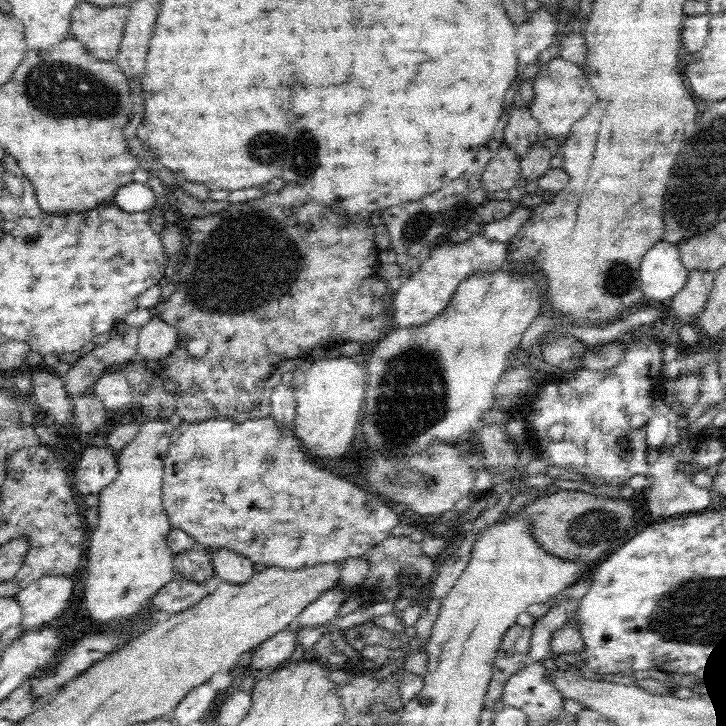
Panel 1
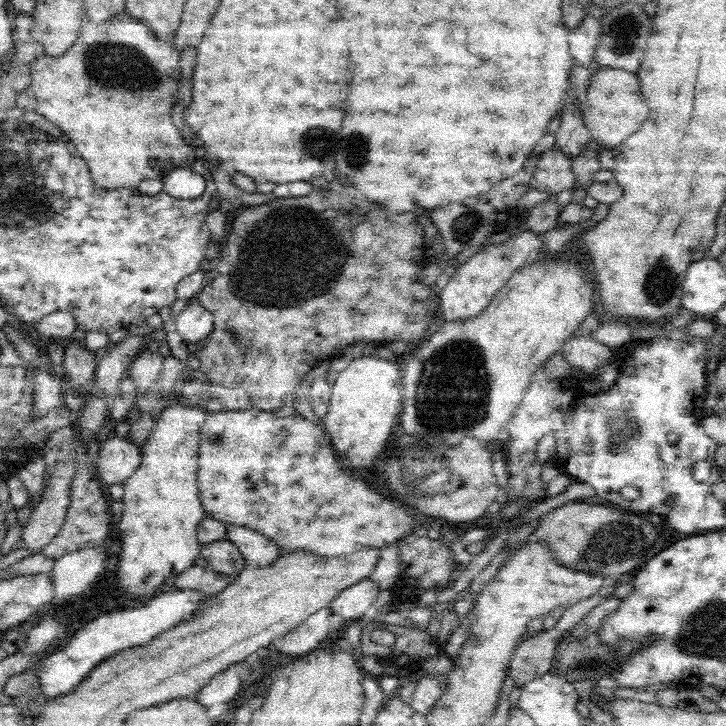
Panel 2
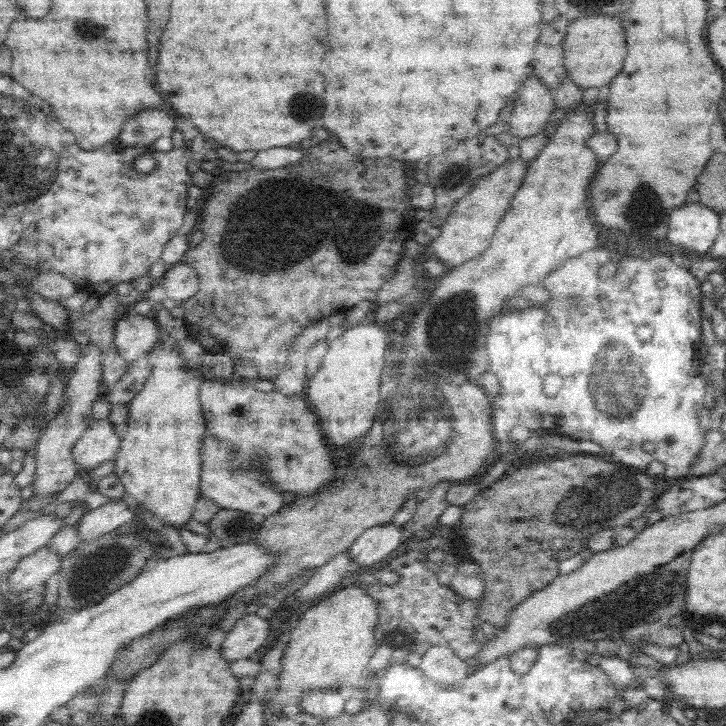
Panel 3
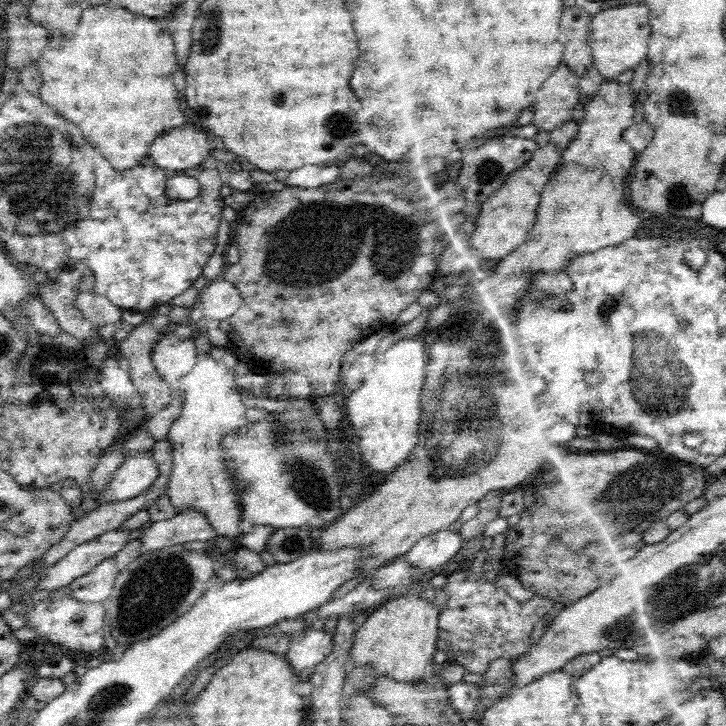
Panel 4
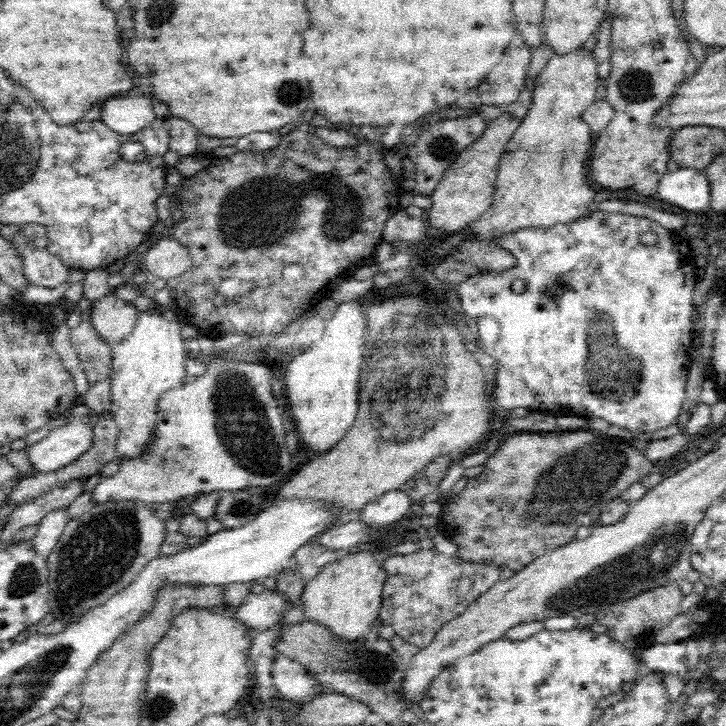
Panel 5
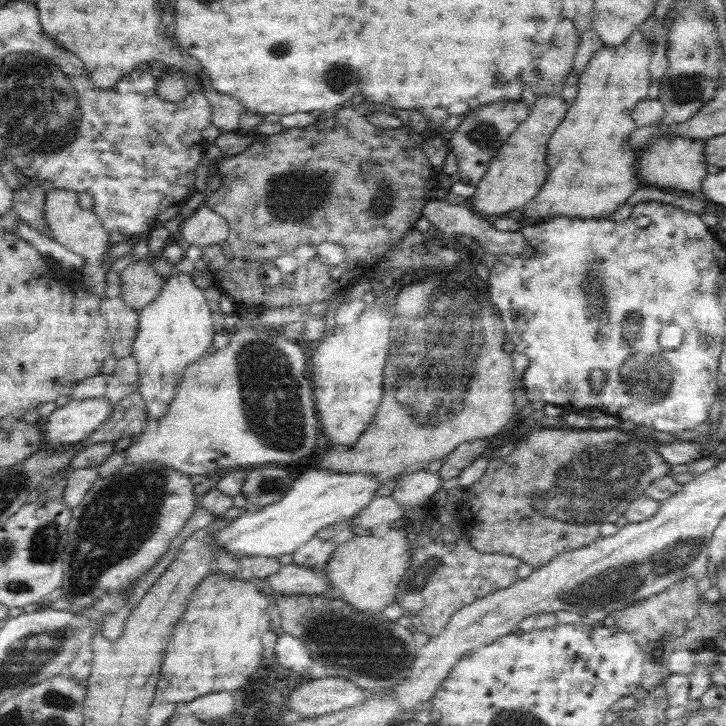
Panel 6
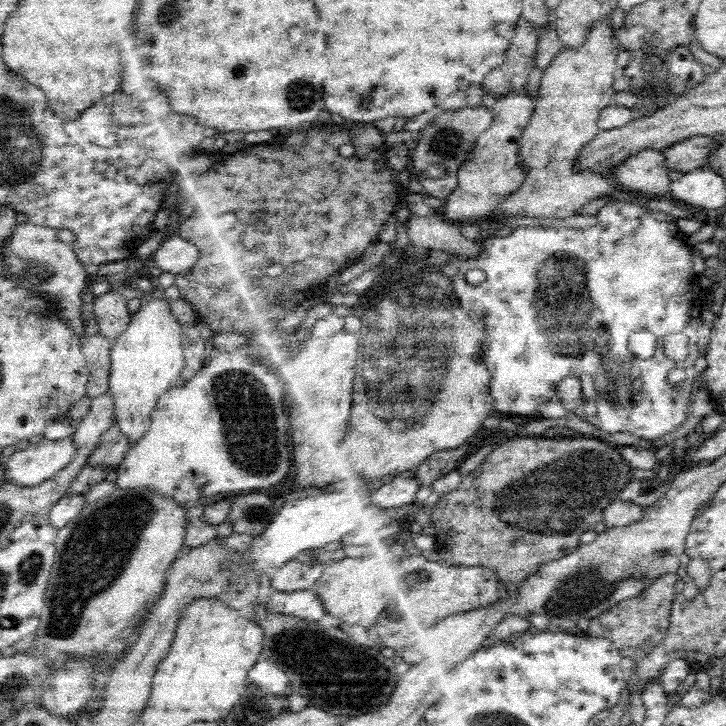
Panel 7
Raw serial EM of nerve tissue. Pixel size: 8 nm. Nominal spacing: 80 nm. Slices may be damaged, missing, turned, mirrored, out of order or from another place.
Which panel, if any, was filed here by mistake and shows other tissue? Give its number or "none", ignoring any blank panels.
none

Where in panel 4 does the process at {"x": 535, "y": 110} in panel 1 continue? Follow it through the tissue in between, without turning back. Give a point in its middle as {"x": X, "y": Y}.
{"x": 619, "y": 38}

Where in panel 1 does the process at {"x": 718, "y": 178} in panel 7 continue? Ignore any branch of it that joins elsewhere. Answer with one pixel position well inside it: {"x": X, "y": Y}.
{"x": 663, "y": 273}

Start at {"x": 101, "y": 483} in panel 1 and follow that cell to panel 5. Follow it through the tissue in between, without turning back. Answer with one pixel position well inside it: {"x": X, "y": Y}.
{"x": 64, "y": 445}

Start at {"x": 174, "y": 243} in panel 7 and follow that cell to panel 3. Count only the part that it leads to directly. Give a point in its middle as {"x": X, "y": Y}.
{"x": 181, "y": 282}

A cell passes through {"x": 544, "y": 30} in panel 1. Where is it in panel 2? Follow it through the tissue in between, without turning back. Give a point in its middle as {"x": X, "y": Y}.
{"x": 584, "y": 42}

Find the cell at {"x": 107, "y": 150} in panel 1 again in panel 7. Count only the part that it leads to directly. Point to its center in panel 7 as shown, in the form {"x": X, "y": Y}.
{"x": 61, "y": 37}

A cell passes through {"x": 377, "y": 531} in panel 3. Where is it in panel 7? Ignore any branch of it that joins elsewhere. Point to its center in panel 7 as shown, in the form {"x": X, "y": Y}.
{"x": 397, "y": 492}

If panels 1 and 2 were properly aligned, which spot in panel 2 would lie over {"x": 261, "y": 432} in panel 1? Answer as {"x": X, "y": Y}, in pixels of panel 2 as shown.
{"x": 295, "y": 428}

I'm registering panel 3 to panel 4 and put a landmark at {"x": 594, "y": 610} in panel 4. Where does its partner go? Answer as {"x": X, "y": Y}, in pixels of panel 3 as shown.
{"x": 539, "y": 603}

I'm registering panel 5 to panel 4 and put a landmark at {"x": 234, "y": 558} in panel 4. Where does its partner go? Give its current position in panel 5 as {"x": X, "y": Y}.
{"x": 177, "y": 524}

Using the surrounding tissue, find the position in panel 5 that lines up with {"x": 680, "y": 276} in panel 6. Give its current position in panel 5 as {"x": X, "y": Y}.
{"x": 644, "y": 272}

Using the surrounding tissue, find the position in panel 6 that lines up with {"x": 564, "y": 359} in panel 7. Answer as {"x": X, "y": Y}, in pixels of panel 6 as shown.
{"x": 594, "y": 348}

